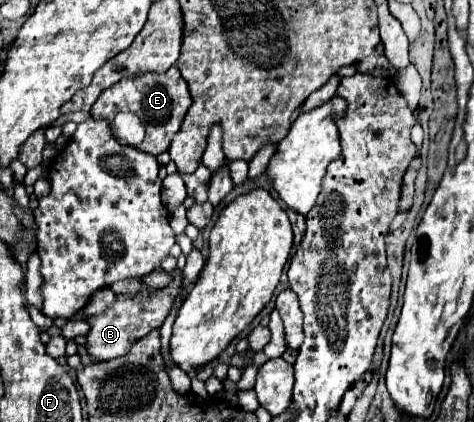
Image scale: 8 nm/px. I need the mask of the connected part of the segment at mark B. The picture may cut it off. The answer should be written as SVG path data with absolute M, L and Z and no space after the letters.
M176 270L176 276L170 282L170 286L162 290L144 288L136 296L116 296L116 302L106 312L98 316L88 316L86 320L90 324L90 332L88 332L86 346L88 346L90 356L98 360L112 360L112 358L124 356L132 348L132 344L142 338L142 334L148 334L150 330L160 328L172 306L172 298L176 298L180 292L180 278L182 278L182 272Z

